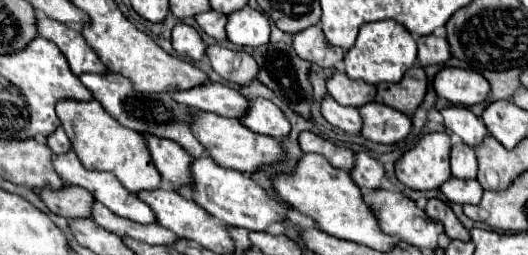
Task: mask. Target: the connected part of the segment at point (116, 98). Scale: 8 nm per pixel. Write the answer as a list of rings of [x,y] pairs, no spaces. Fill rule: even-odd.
[[[86,73],[86,75],[80,75],[80,81],[94,93],[94,97],[102,103],[102,107],[120,125],[124,125],[124,127],[128,127],[136,133],[148,133],[148,135],[154,135],[154,137],[160,137],[160,139],[172,139],[172,141],[180,143],[180,147],[184,147],[186,153],[192,159],[198,159],[198,157],[206,155],[206,147],[202,147],[202,143],[194,137],[194,133],[190,129],[192,109],[174,101],[168,93],[134,91],[132,83],[118,73],[106,73],[106,75]]]

